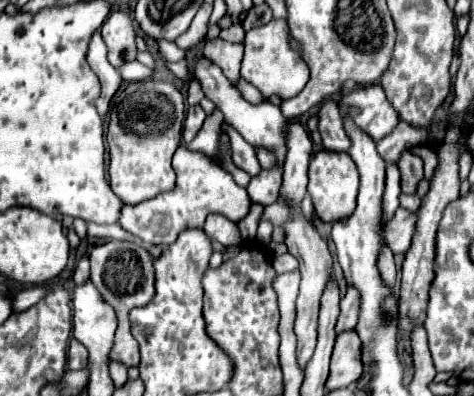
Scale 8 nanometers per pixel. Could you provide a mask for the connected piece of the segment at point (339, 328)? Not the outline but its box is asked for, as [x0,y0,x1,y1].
[336,287,360,333]

